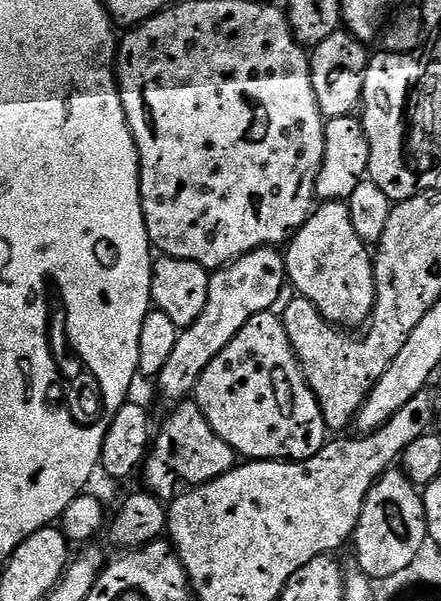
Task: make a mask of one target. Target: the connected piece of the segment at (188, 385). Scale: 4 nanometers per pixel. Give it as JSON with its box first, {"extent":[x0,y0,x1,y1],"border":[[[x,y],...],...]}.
{"extent":[158,246,286,408],"border":[[[260,246],[227,266],[211,271],[206,308],[194,324],[181,329],[178,344],[174,344],[174,352],[170,352],[170,360],[166,360],[166,368],[162,368],[158,379],[160,398],[168,408],[175,408],[195,395],[198,380],[202,372],[206,372],[210,360],[214,360],[214,356],[242,332],[246,320],[269,313],[275,307],[272,305],[281,301],[284,286],[286,290],[284,255],[274,246]]]}

